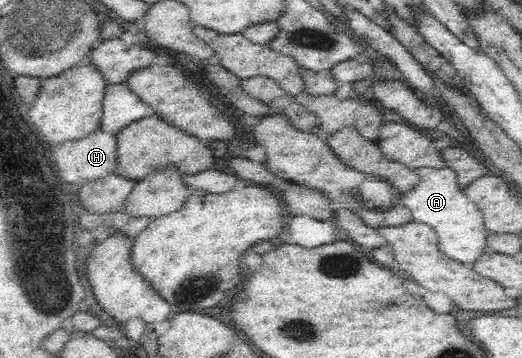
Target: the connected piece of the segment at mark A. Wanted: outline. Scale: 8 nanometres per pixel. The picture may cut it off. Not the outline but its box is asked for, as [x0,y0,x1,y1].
[402,167,492,265]

